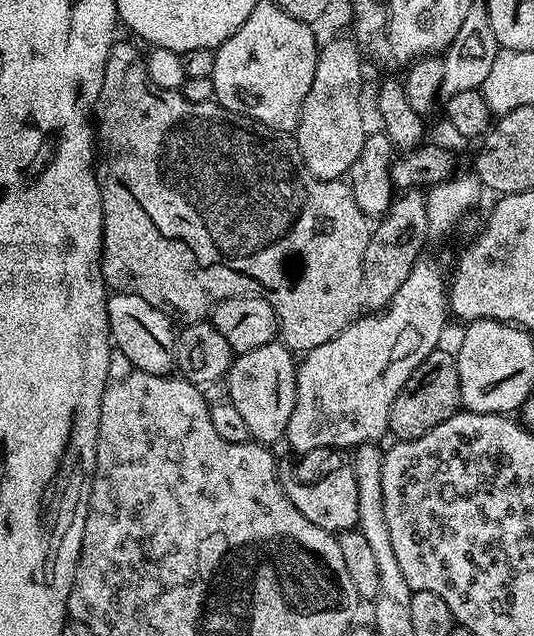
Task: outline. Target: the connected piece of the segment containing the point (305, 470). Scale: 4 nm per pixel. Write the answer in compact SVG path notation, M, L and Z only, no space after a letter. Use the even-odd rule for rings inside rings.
M317 448L305 453L295 464L283 463L280 468L282 493L320 530L335 534L349 532L357 525L360 502L356 494L356 474L354 465L346 460L341 451Z

